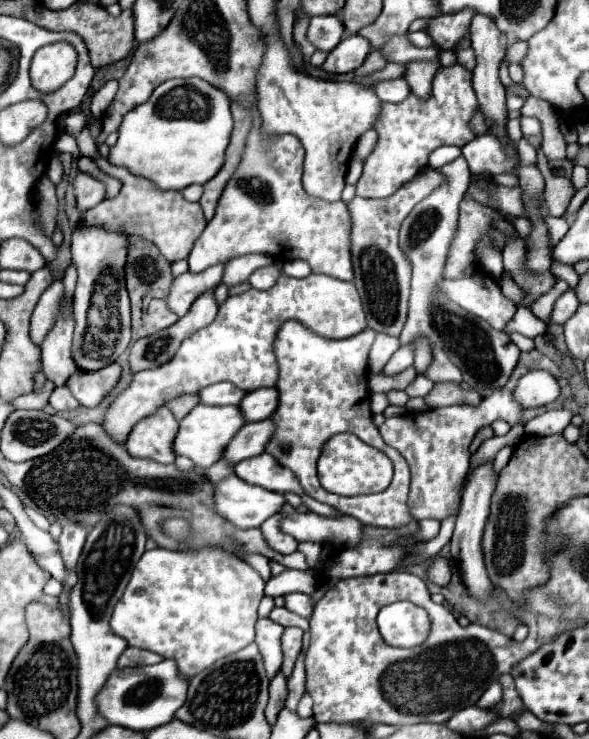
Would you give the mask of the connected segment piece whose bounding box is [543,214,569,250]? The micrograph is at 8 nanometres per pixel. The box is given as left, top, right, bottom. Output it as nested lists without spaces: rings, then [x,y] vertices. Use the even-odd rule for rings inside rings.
[[[549,214],[543,216],[543,222],[545,222],[545,226],[547,226],[547,234],[551,236],[551,238],[549,238],[549,250],[551,250],[551,248],[567,234],[569,224],[567,224],[565,218],[553,218],[553,216],[549,216]]]

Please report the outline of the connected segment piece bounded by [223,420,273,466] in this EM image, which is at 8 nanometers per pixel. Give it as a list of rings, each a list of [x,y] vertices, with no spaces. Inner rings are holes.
[[[261,420],[261,422],[251,422],[245,424],[227,444],[227,448],[223,450],[223,460],[229,466],[235,466],[237,462],[257,456],[265,450],[267,440],[271,438],[273,432],[273,424],[271,420]]]

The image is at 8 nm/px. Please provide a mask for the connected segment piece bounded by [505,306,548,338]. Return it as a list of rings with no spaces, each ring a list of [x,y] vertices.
[[[519,306],[517,314],[513,316],[513,322],[509,324],[509,328],[505,332],[509,332],[509,334],[511,332],[521,332],[521,334],[525,334],[529,338],[535,338],[535,336],[547,332],[547,329],[547,324],[537,318],[529,308]]]

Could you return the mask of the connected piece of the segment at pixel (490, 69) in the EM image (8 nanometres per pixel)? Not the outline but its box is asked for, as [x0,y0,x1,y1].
[469,14,509,136]

